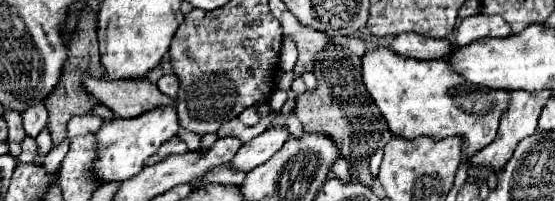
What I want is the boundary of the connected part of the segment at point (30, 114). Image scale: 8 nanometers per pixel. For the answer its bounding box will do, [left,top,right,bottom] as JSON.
[22,103,48,139]

